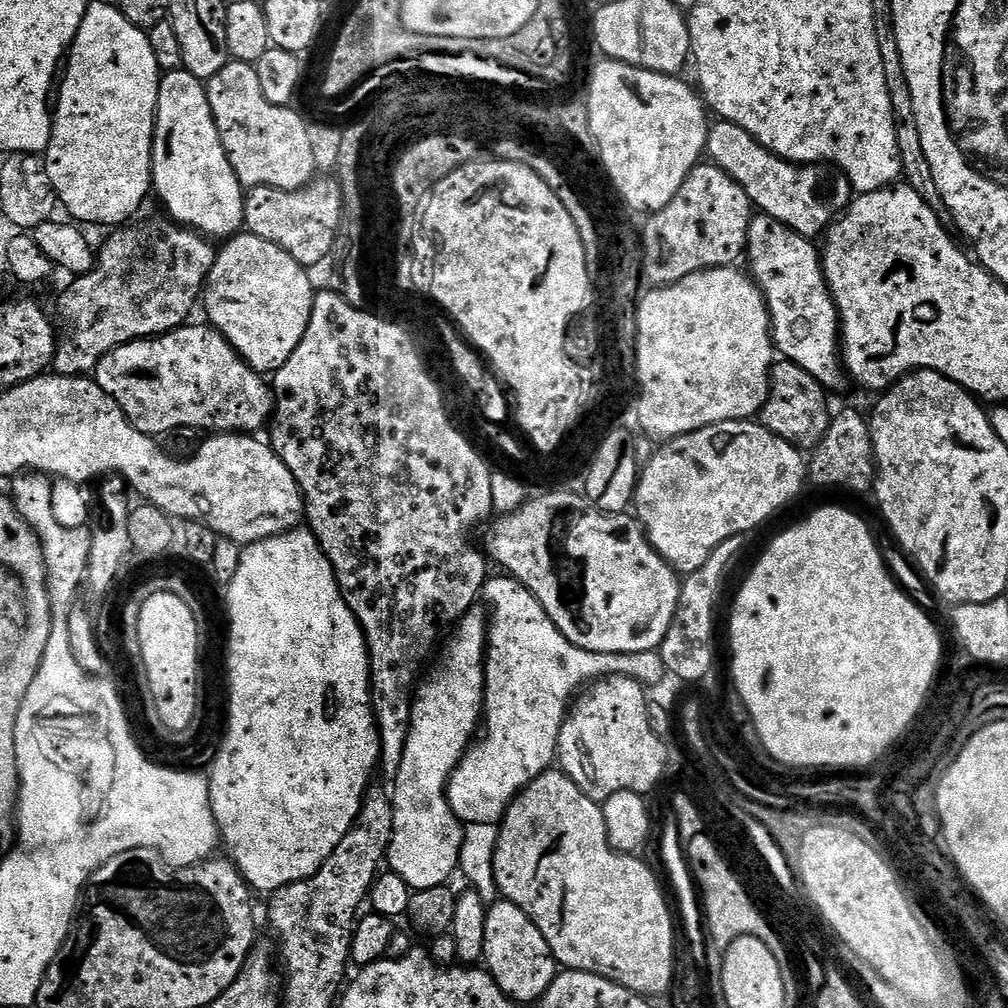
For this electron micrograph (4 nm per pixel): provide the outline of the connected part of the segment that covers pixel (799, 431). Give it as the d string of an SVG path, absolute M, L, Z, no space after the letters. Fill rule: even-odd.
M783 358L772 365L772 378L768 385L768 397L758 413L759 423L778 438L790 442L801 450L811 450L820 443L830 423L826 389L802 366Z

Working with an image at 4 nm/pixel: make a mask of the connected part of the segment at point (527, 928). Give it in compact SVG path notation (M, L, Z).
M500 898L495 904L488 908L486 918L486 946L484 947L483 963L486 971L494 978L494 982L508 997L517 1005L532 1004L543 1001L546 990L554 982L558 974L558 965L546 938L542 938L542 930L534 926L534 922L514 902Z

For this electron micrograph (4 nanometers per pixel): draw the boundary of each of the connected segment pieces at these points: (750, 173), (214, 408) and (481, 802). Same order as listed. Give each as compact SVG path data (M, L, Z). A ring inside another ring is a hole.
M720 120L709 127L706 156L746 190L753 209L809 238L823 237L854 199L852 186L843 172L825 163L792 164L783 160L756 143L742 126L728 120Z
M201 322L189 323L183 328L176 328L173 332L167 332L164 336L164 344L162 336L153 336L151 340L135 340L134 346L123 344L118 346L118 354L112 352L114 360L148 360L148 370L152 374L152 378L158 376L158 380L138 380L136 386L126 386L126 384L118 384L116 386L116 397L114 402L118 402L118 406L126 406L126 410L130 412L138 412L134 414L136 420L140 420L140 406L148 404L148 422L144 422L144 426L138 426L139 432L145 432L150 437L161 438L167 432L172 432L175 428L212 428L216 434L256 434L259 428L269 423L272 418L272 410L274 407L274 392L270 387L269 381L265 379L259 372L255 372L247 362L240 357L234 350L234 346L230 346L230 342L223 334L217 332L215 328L207 323ZM126 390L134 392L134 394L124 394Z
M500 574L497 580L492 578L485 583L482 600L486 605L487 611L490 613L488 622L488 650L484 658L484 715L482 717L482 736L484 732L484 740L477 739L469 747L468 751L465 752L464 757L460 759L460 765L453 770L452 776L448 780L448 790L446 793L448 805L452 807L453 814L465 826L471 826L471 824L499 825L504 815L508 813L508 805L515 800L516 795L527 784L534 782L534 778L538 778L542 773L549 771L553 767L554 761L557 759L556 747L558 746L558 738L560 737L560 728L563 726L570 711L570 705L577 695L576 688L581 687L580 689L583 689L589 682L595 682L606 676L625 676L634 682L644 685L645 689L652 690L655 684L662 683L664 676L666 677L666 669L657 650L642 650L638 654L598 654L597 652L582 650L578 646L574 646L574 642L566 639L562 634L562 630L558 630L558 626L554 626L554 622L550 622L550 614L546 614L546 610L542 610L538 598L534 598L534 594L530 590L526 590L526 586L522 586L517 580L513 580L507 574Z

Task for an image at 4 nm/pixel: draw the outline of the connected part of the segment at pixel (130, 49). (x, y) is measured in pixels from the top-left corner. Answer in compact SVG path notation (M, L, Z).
M89 3L82 26L78 26L78 34L73 38L66 56L66 67L58 84L60 97L54 106L52 137L42 156L57 201L63 211L65 208L73 216L73 221L84 226L124 226L143 206L148 192L150 196L153 191L152 135L156 129L161 75L147 31L131 24L115 3Z

